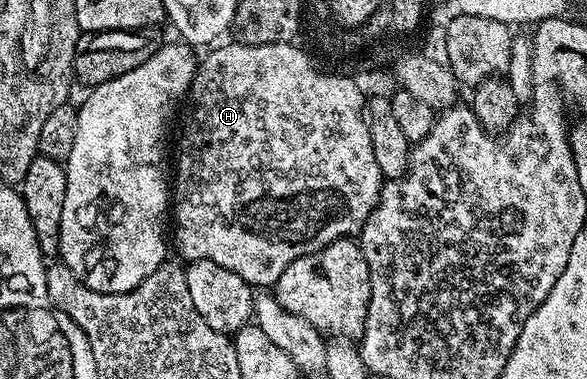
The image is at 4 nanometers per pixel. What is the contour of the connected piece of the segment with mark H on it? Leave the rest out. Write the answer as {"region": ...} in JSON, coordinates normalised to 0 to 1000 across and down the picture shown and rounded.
{"region":[[[390,108],[383,124],[375,121],[363,121],[353,137],[356,145],[339,158],[334,201],[327,208],[327,296],[322,298],[320,327],[307,356],[307,412],[300,420],[296,491],[290,504],[290,567],[291,575],[300,575],[296,652],[298,660],[300,652],[307,660],[308,686],[356,683],[365,699],[375,699],[392,720],[405,720],[405,731],[428,747],[431,760],[457,763],[468,752],[474,731],[480,731],[480,720],[508,678],[533,673],[578,631],[612,623],[630,562],[641,549],[651,464],[644,430],[637,425],[637,388],[630,383],[624,251],[613,243],[612,224],[600,211],[603,206],[586,193],[543,187],[545,177],[528,153],[526,137],[518,129],[509,135],[503,111],[419,119]]]}

